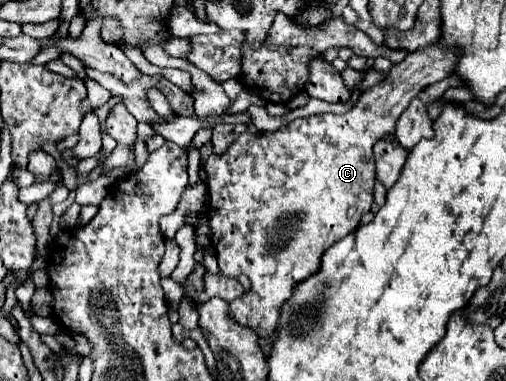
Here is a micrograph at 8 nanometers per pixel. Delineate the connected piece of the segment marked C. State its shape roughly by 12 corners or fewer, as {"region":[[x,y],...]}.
{"region":[[409,53],[345,115],[205,161],[229,317],[275,333],[293,285],[373,205],[373,145],[451,75]]}

